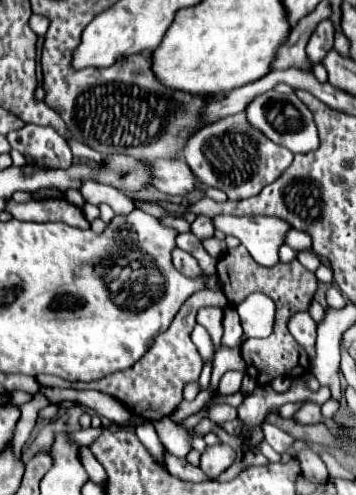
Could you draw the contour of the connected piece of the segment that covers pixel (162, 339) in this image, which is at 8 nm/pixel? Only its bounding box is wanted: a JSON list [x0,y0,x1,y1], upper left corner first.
[37,289,229,421]

